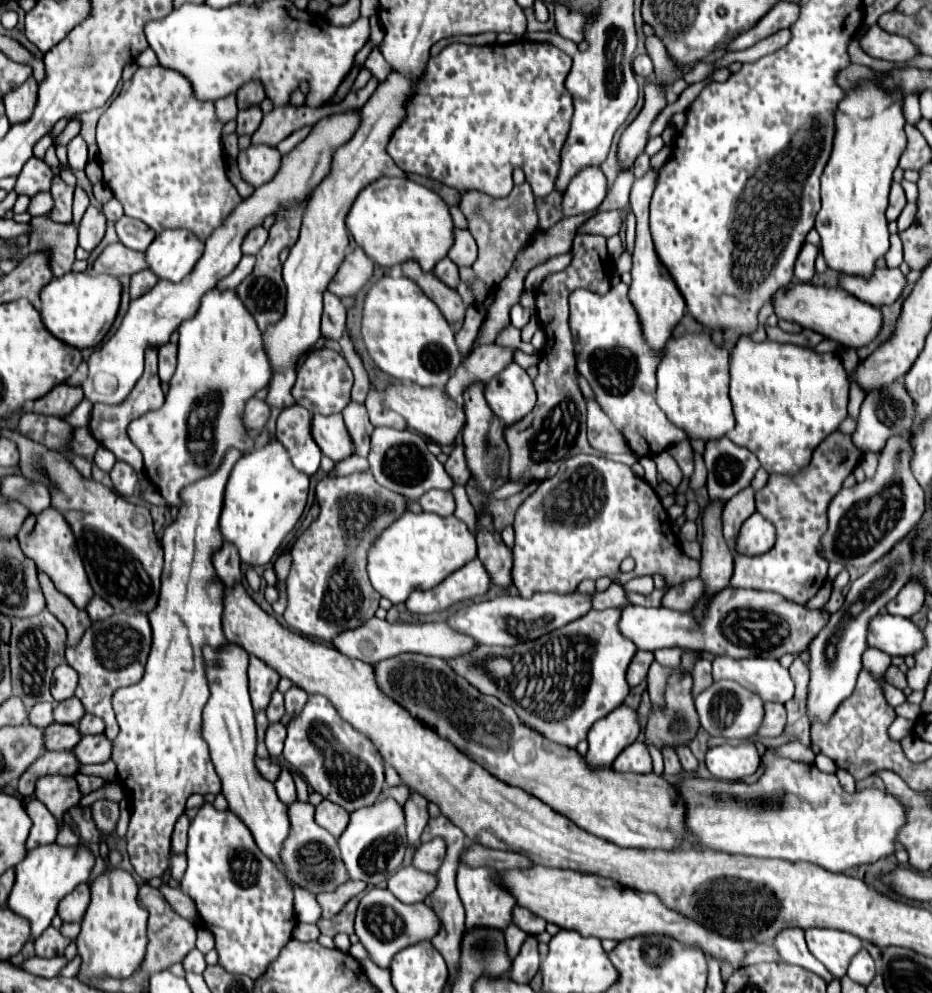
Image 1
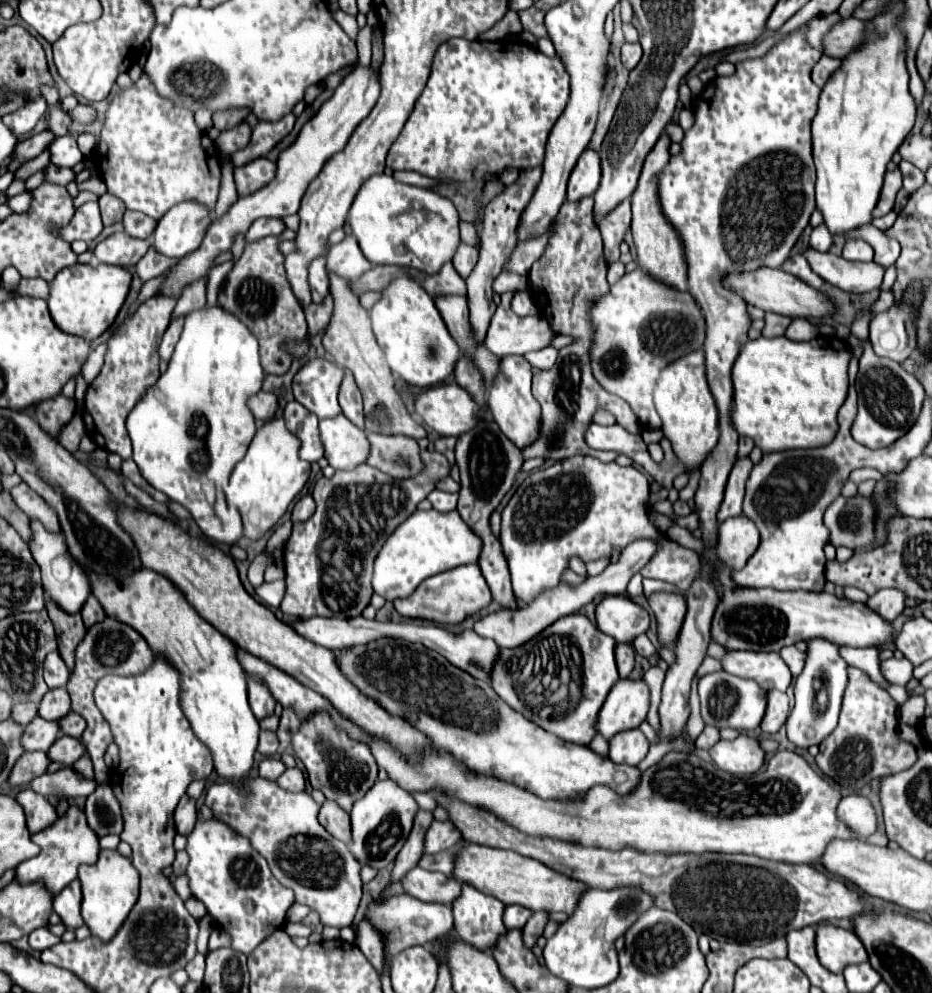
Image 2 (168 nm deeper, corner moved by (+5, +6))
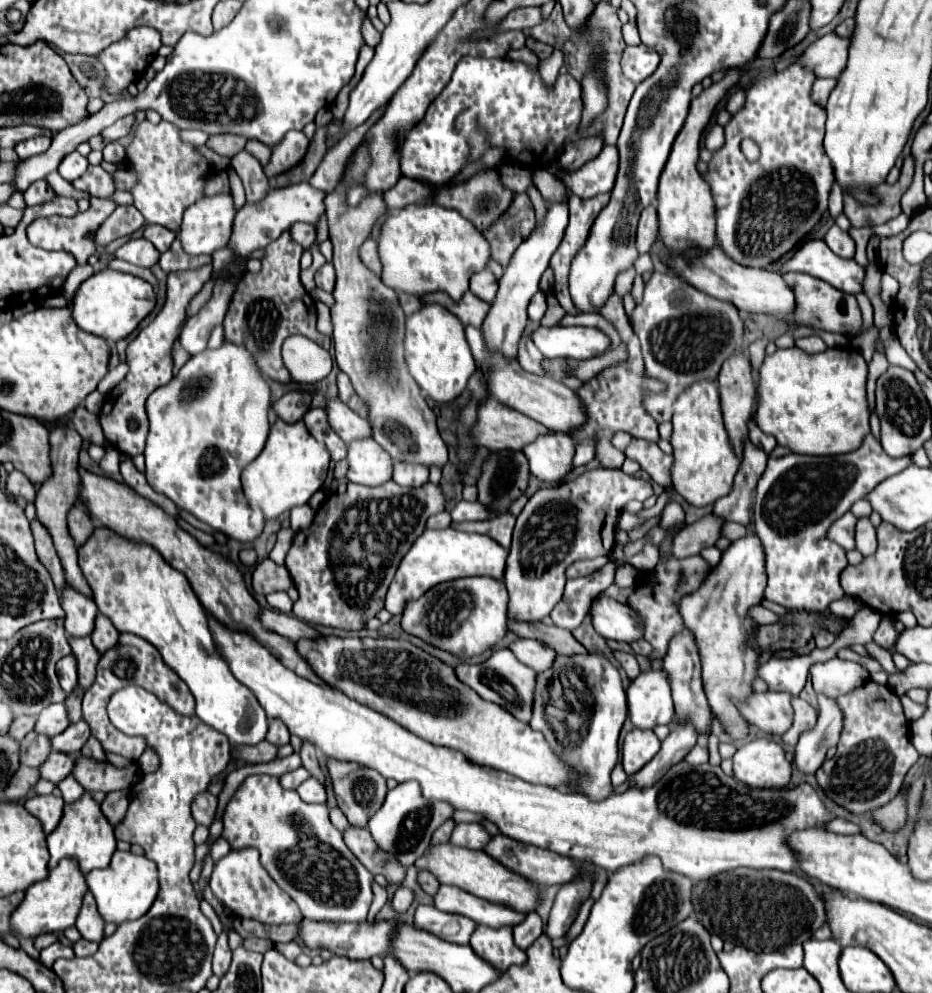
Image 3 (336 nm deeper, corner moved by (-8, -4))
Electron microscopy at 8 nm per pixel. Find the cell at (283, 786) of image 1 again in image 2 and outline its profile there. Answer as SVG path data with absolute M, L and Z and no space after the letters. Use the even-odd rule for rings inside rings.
M293 767L293 769L287 769L279 779L277 779L279 787L287 789L287 791L305 791L305 775L301 773L301 769Z

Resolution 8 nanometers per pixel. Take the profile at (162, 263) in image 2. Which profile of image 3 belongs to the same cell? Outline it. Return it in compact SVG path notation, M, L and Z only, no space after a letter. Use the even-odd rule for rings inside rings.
M178 239L172 243L172 247L166 253L160 255L160 261L158 261L158 265L164 273L188 271L188 269L196 269L196 267L202 267L202 265L208 265L208 263L212 263L210 255L200 255L200 257L190 259L190 255L186 255L182 251L182 245L180 245Z

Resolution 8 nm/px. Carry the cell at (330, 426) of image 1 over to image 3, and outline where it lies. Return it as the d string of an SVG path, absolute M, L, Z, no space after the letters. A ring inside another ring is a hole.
M372 437L348 443L346 461L352 483L374 487L392 479L392 459Z

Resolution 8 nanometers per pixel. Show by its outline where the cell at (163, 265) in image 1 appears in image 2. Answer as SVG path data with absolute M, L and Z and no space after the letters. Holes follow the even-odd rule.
M179 203L171 207L153 233L153 245L167 257L185 257L199 249L207 227L211 225L211 211L203 203Z

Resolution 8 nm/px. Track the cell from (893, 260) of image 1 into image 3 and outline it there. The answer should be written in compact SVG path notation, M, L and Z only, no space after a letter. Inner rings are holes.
M882 275L882 283L880 283L880 299L882 299L882 303L884 305L892 305L892 301L894 301L894 297L896 297L896 291L900 289L900 285L898 285L898 281L892 277L892 275Z

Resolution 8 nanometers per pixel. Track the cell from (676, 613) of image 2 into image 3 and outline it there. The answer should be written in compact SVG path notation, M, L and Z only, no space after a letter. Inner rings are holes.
M684 629L672 637L668 643L668 651L662 659L662 671L668 675L670 687L672 687L672 697L674 697L674 707L676 707L676 719L682 721L684 717L692 719L696 723L698 733L704 733L710 723L710 707L708 699L702 689L702 677L700 677L700 653L696 649L696 641L692 637L690 629Z

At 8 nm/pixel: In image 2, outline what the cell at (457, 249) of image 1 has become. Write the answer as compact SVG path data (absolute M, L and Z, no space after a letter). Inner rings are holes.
M461 243L459 249L457 249L457 253L455 253L455 257L453 257L453 267L455 267L455 271L457 271L463 279L467 279L469 273L473 271L475 263L477 263L477 257L479 257L479 251L477 251L475 247Z

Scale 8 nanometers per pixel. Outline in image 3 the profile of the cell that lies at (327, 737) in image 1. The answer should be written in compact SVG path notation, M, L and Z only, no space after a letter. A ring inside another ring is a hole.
M328 757L328 773L330 773L330 781L332 781L332 789L334 789L334 797L338 801L338 807L342 809L342 813L346 815L346 819L350 821L350 825L358 825L358 827L366 827L368 819L382 807L384 797L388 793L386 787L386 779L380 777L380 773L376 773L374 769L368 769L364 765L356 765L350 761L336 761Z

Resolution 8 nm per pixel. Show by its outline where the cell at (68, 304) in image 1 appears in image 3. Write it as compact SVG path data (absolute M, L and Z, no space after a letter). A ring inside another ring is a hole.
M102 269L92 277L88 277L78 287L70 309L72 309L72 319L82 331L102 337L108 343L116 343L128 337L138 327L138 323L154 309L154 303L156 303L156 295L148 281L128 273Z

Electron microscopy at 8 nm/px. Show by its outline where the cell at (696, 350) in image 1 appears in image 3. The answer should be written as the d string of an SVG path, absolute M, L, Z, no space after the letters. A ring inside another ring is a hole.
M696 381L674 401L672 415L672 447L674 465L672 481L674 489L692 505L704 507L724 497L732 489L732 479L738 471L738 459L730 447L728 433L722 423L720 397L716 381Z

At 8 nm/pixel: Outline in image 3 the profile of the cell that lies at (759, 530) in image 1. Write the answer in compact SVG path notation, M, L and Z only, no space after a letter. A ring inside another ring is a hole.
M756 533L736 539L722 553L720 563L710 571L708 581L698 591L684 595L678 603L684 625L694 633L700 649L702 679L710 709L734 739L744 739L748 735L748 725L730 699L748 697L752 693L750 683L756 677L758 653L746 645L756 623L746 615L746 611L762 601L766 587L764 557L764 545Z

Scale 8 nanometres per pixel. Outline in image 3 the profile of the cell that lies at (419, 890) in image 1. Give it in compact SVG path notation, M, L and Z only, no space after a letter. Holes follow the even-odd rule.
M440 885L440 889L432 899L434 899L434 907L440 911L458 913L488 927L516 925L526 917L524 913L516 913L514 909L488 903L486 899L470 895L454 885Z

